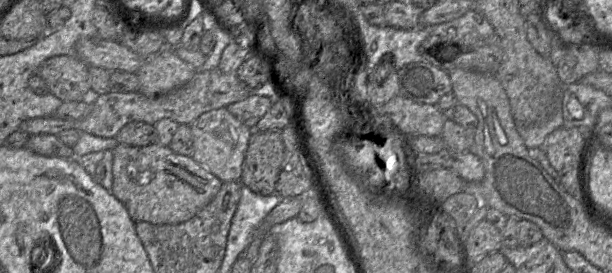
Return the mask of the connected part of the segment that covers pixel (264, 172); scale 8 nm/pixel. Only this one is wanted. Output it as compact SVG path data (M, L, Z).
M253 130L243 162L241 183L262 196L274 194L286 155L280 131Z

